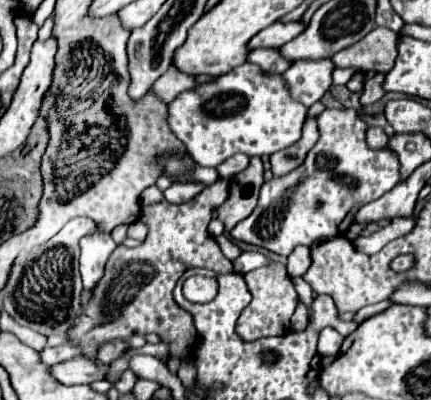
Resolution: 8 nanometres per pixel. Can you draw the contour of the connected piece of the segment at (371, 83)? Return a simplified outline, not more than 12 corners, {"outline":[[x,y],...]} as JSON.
{"outline":[[384,73],[366,81],[360,105],[366,107],[384,95]]}

